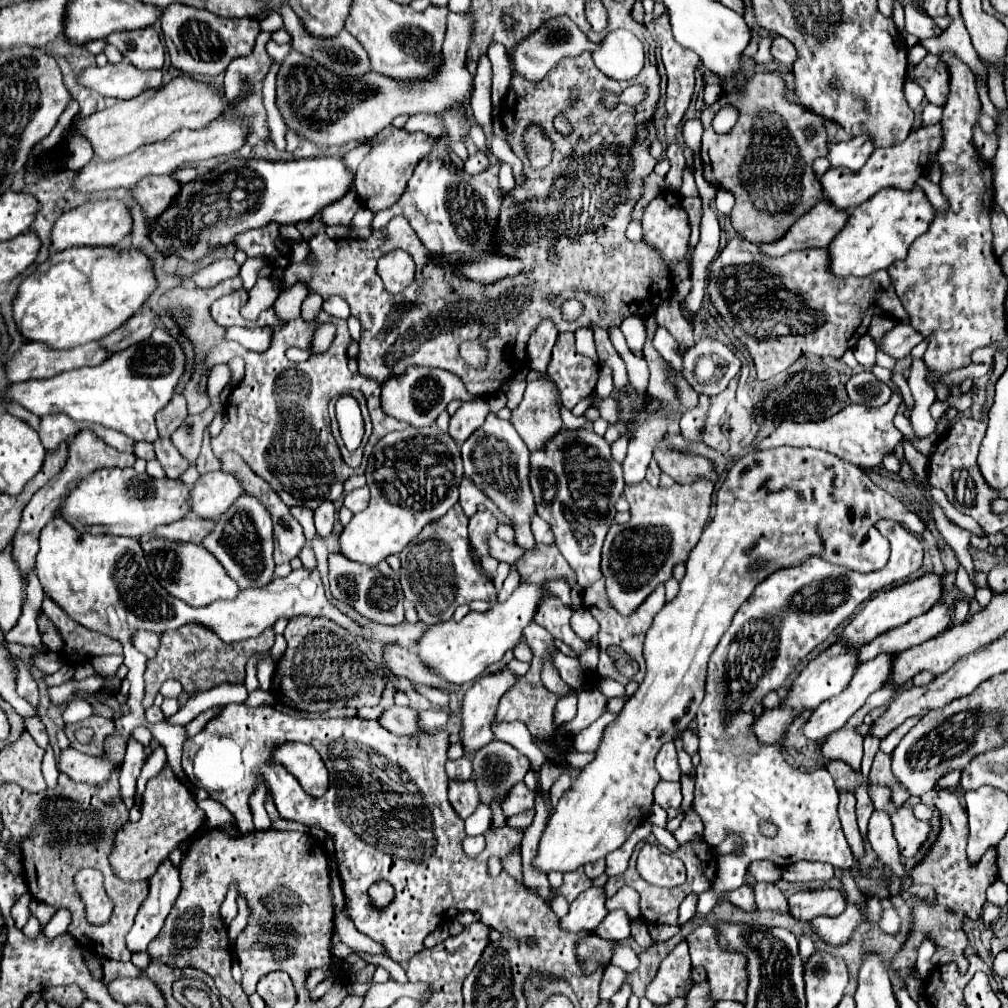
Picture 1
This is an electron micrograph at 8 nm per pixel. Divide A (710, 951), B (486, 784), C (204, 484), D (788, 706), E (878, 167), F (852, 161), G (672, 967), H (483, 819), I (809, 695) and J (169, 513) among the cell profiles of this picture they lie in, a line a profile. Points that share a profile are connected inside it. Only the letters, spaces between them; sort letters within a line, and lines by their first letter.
A
B
C
D I
E
F
G
H
J

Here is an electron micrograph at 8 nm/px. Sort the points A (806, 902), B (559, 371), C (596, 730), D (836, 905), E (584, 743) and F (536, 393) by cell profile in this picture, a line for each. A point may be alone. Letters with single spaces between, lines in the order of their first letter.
A D
B
C E
F

